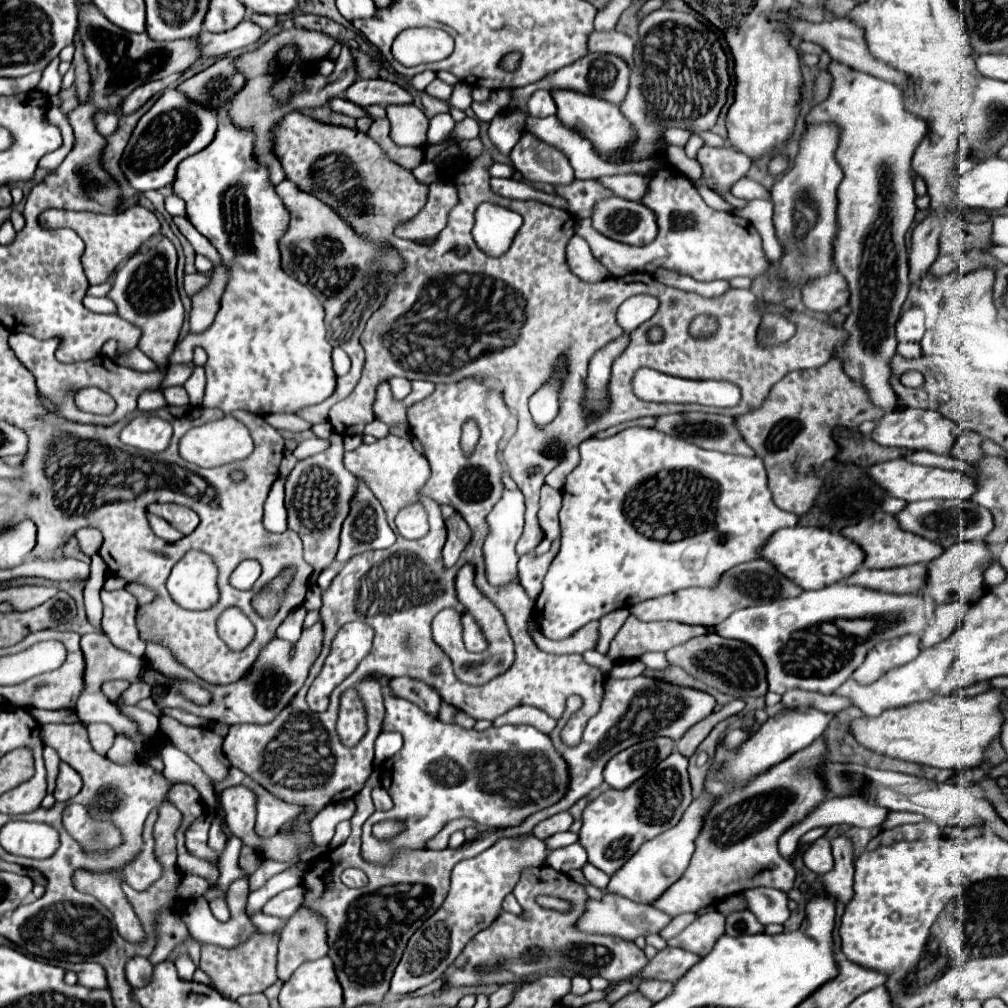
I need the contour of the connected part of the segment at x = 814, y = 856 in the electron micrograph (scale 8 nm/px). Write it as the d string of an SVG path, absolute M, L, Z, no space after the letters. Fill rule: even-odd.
M821 836L819 840L815 840L805 852L803 852L803 862L809 870L813 870L815 874L823 876L833 868L833 856L831 856L831 844L827 840L827 836Z

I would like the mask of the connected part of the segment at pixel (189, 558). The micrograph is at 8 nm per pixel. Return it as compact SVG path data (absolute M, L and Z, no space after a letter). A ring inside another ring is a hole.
M191 550L171 570L167 590L175 604L187 610L207 610L219 598L215 578L217 568L211 556Z

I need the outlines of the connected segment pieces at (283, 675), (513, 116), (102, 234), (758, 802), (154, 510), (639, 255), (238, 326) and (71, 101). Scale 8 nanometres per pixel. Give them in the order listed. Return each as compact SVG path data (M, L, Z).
M321 622L313 624L311 628L303 628L301 638L297 640L295 646L291 646L289 642L279 640L277 636L273 636L267 642L267 646L261 648L257 660L243 674L241 680L237 680L233 684L227 684L227 686L215 686L215 684L203 686L213 694L213 704L195 706L173 690L167 692L163 698L155 700L155 704L157 704L159 712L163 712L163 708L179 708L183 712L191 712L195 716L209 718L211 722L223 722L223 724L229 724L229 726L231 724L247 724L247 722L267 724L279 714L281 708L287 706L287 702L295 696L295 692L305 682L305 678L309 674L309 668L319 654L321 640L323 640L323 624Z
M509 112L509 114L499 114L493 118L489 126L489 138L491 142L499 148L501 154L509 156L511 148L519 142L519 136L525 130L525 118L521 112Z
M135 206L121 214L93 214L93 212L71 212L71 210L47 210L41 214L41 224L49 228L71 228L79 234L79 238L85 242L85 252L81 256L81 264L85 270L85 276L89 284L101 284L105 282L131 254L137 252L137 248L159 232L161 224L157 216L143 208Z
M817 738L805 750L757 776L747 784L747 788L717 798L707 814L703 832L695 842L699 850L695 850L687 872L667 888L653 906L669 916L677 916L719 904L727 896L739 894L739 890L747 888L769 886L787 892L793 886L795 870L789 860L779 856L777 838L789 826L805 818L825 798L827 790L823 788L823 780L817 776L817 764L823 760L825 750L827 746L823 738Z
M151 504L147 508L151 514L157 514L161 518L165 518L171 526L175 526L177 530L181 530L183 534L191 534L197 524L199 524L199 516L187 508L187 506L179 506L179 504Z
M661 138L657 142L657 150L653 152L655 168L649 172L643 172L647 176L647 194L643 196L643 204L655 212L657 224L659 224L659 234L657 238L641 248L619 244L613 240L607 240L599 236L591 228L591 222L577 220L573 226L575 236L581 236L587 240L593 256L609 270L611 276L625 276L631 272L655 272L657 268L667 268L675 270L681 274L687 274L699 282L711 282L711 280L729 280L735 276L747 276L755 278L763 274L769 264L763 258L763 248L761 248L761 236L755 232L751 234L747 228L743 228L731 212L717 212L709 208L697 188L687 182L683 174L679 174L675 168L665 162L665 148L667 142Z
M221 120L215 140L203 152L197 152L179 164L173 186L175 194L187 204L189 222L217 248L230 278L215 322L203 334L187 334L179 340L169 356L169 364L191 362L193 348L203 346L209 354L205 364L207 386L203 406L219 408L225 414L235 410L247 410L261 416L277 410L297 412L299 408L329 398L335 390L335 372L331 366L333 346L327 342L327 330L323 324L323 306L307 286L281 270L277 238L287 228L289 212L277 196L275 186L269 182L265 166L253 156L253 132L239 130L229 120Z
M75 84L71 86L71 88L67 88L67 90L61 90L59 92L59 98L61 98L61 112L63 112L63 116L67 118L67 114L71 112L71 110L75 110L75 106L79 106L81 102L79 102L79 98L77 98L77 88L75 88Z

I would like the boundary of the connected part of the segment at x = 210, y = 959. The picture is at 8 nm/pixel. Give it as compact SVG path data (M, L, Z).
M255 932L247 942L235 948L219 948L213 944L201 944L201 970L211 978L211 986L229 1000L237 1000L243 994L263 992L277 982L277 944L279 934Z

